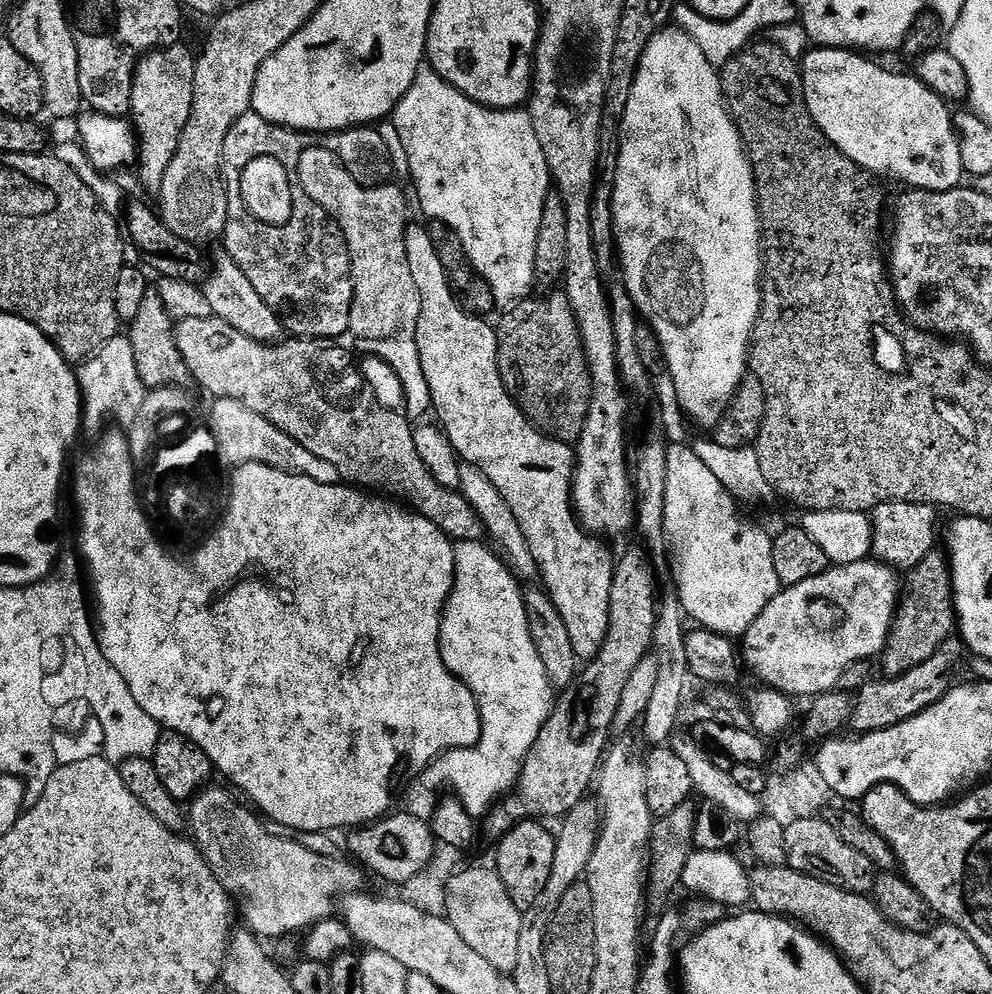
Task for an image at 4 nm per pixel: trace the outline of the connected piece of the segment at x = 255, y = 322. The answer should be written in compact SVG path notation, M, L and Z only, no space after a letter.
M216 246L212 252L213 268L207 273L206 279L202 285L206 294L206 302L210 302L210 310L217 320L226 322L238 330L238 334L246 334L259 344L275 344L285 335L284 327L280 325L280 317L266 302L262 302L262 297L258 290L254 290L254 285L246 274L230 258L230 254L222 246Z

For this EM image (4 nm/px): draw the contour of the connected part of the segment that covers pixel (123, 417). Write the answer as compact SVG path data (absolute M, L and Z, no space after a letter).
M118 334L99 349L89 360L83 361L76 370L82 399L81 433L83 439L97 441L107 429L107 422L113 417L119 427L127 428L134 421L145 396L148 393L138 376L134 350L127 335Z

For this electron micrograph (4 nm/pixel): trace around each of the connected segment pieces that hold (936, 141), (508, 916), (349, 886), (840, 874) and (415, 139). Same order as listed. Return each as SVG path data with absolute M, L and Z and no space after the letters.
M817 47L805 55L804 101L824 137L873 177L889 176L921 192L961 187L960 179L965 179L966 173L949 101L934 94L915 75L891 72L872 60L846 48Z
M491 867L468 868L465 872L453 871L453 878L446 886L446 906L444 916L448 924L454 926L454 930L462 936L462 942L474 950L474 954L480 954L494 966L494 970L505 974L512 974L517 965L518 934L521 933L522 910L510 898L502 878Z
M209 786L199 792L190 801L192 809L190 807L187 809L186 820L190 828L192 824L191 839L204 856L208 869L212 871L217 882L227 890L229 896L238 901L239 907L240 904L244 907L244 920L249 924L245 925L257 937L288 938L296 934L292 932L303 933L319 920L329 919L333 915L338 898L361 891L359 867L351 863L348 865L342 860L330 860L332 858L326 854L306 850L298 846L296 839L278 838L251 807L243 808L231 796L233 793L228 792L223 792L215 786Z
M815 818L794 822L785 827L787 867L798 870L807 876L818 878L822 882L830 882L830 886L838 886L847 892L868 894L875 889L878 870L870 858L866 858L859 850L854 850L842 838L838 838L838 830L828 824L827 819Z
M425 62L418 66L418 74L414 78L410 90L406 90L406 94L398 102L396 109L393 110L390 123L396 127L396 136L400 139L400 148L404 151L405 158L408 159L408 172L412 175L412 184L416 187L416 196L420 199L421 210L428 215L427 219L429 221L442 222L446 226L450 226L450 230L454 230L454 234L458 234L469 262L475 266L482 278L486 278L486 282L496 299L497 309L507 310L512 305L529 299L533 295L532 288L534 289L536 281L534 246L538 238L538 225L542 222L544 203L550 195L550 173L546 156L542 154L542 142L538 142L538 134L534 134L534 122L527 110L482 106L478 102L466 98L466 94L462 94L454 86L450 86L432 69L431 64Z

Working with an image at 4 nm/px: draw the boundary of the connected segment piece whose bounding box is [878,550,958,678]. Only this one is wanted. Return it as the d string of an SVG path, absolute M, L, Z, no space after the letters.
M934 550L926 554L918 566L907 569L903 577L896 616L878 660L884 667L883 675L888 678L901 676L914 670L914 666L922 666L926 658L934 655L947 640L953 639L957 628L956 606L952 602L952 566L943 551Z

